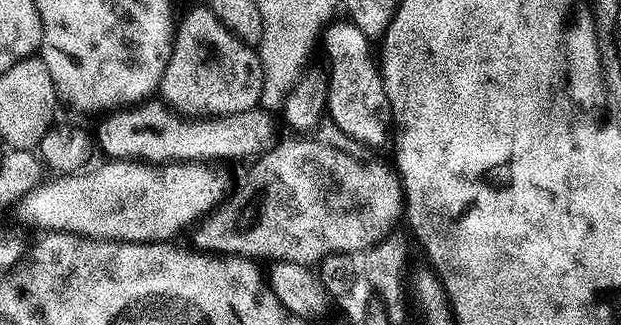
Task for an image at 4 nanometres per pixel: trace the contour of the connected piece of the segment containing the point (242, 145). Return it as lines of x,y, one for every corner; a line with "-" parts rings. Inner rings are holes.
143,100
107,113
101,119
98,146
107,159
145,164
214,164
217,158
254,160
276,145
274,122
270,118
273,117
267,111
255,108
223,118
195,120
171,110
161,100

